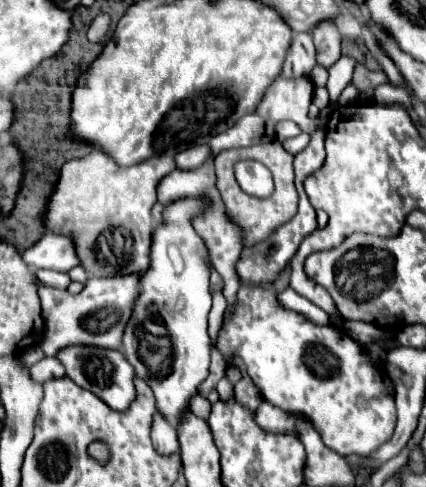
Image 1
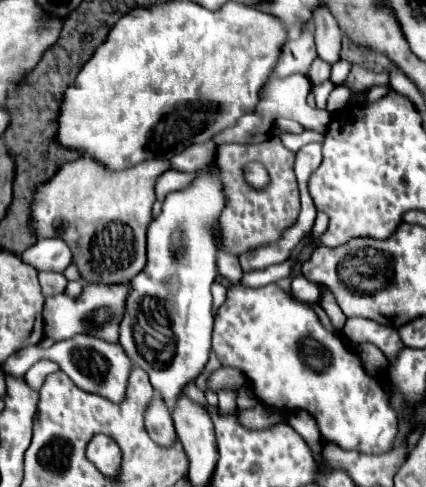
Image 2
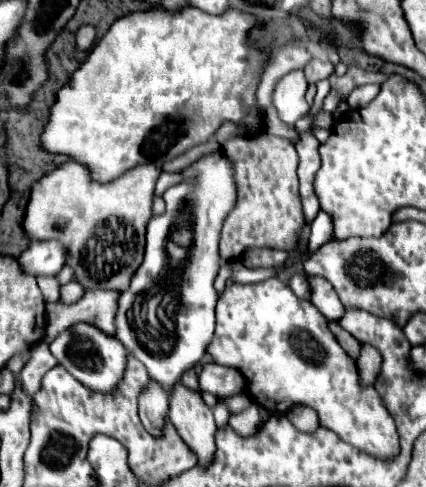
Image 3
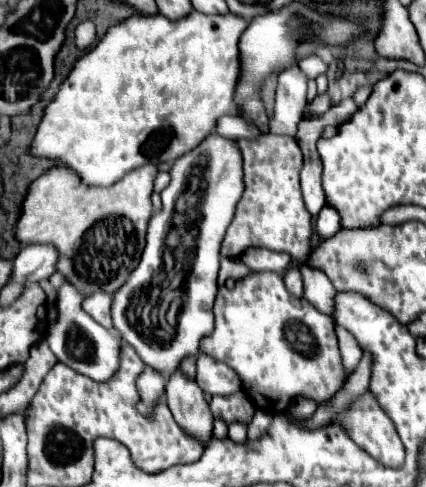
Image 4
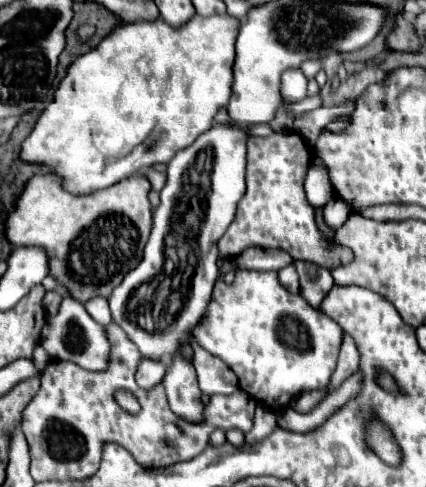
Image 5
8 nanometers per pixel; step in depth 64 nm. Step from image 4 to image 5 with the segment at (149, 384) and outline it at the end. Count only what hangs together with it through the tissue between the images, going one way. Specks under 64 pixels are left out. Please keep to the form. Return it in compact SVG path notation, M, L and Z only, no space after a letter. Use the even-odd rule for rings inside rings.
M142 358L140 364L138 364L136 382L138 382L142 388L150 388L150 386L162 382L164 374L166 374L166 366L164 366L164 364L160 364L158 360Z

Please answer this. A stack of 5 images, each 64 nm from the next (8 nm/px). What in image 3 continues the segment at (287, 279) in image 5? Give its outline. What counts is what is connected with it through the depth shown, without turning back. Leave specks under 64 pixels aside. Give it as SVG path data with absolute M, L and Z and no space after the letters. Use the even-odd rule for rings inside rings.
M292 276L290 280L288 280L288 286L290 286L290 290L298 296L298 298L310 298L310 290L308 290L308 282L306 282L306 278L304 276Z

